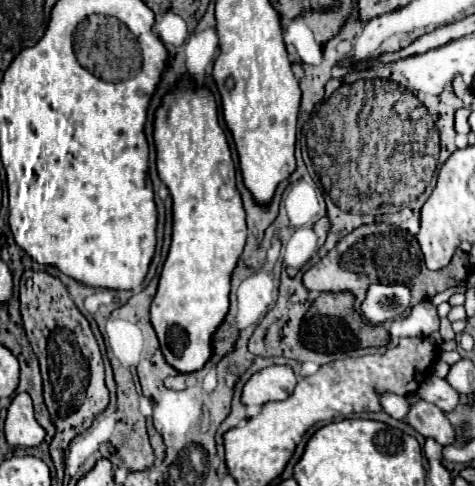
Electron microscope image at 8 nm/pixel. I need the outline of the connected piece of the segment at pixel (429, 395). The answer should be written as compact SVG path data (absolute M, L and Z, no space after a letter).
M430 375L422 385L418 387L418 393L424 401L438 405L442 411L452 411L458 405L458 393L450 387L450 383L442 377Z

